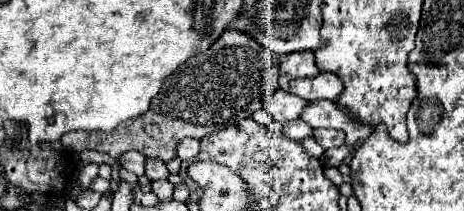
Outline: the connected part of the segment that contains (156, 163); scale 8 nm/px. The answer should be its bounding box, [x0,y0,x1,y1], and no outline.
[145,158,169,180]

